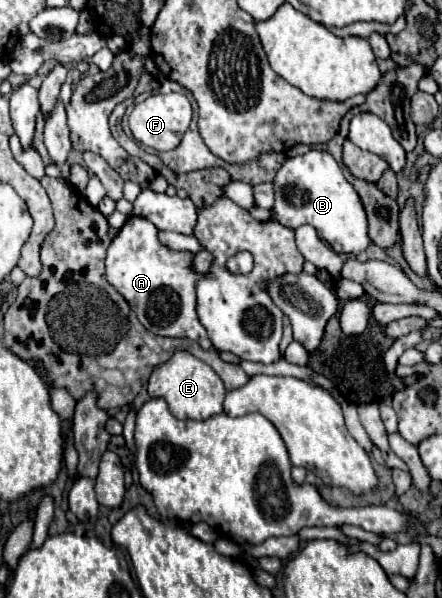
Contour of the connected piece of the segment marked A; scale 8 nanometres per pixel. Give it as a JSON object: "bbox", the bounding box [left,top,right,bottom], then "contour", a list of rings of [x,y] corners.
{"bbox":[106,216,212,350],"contour":[[[132,216],[108,248],[106,278],[126,298],[146,330],[166,338],[188,338],[208,350],[212,348],[212,344],[194,308],[194,286],[202,274],[192,270],[192,258],[192,252],[172,252],[164,244],[160,244],[156,236],[156,226],[148,220]]]}

